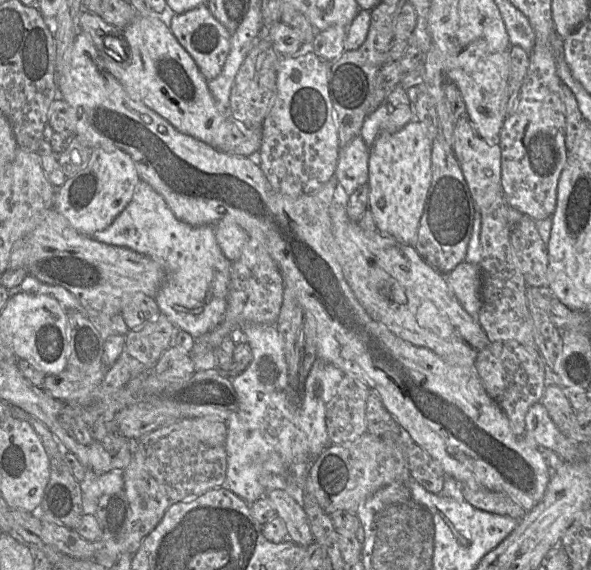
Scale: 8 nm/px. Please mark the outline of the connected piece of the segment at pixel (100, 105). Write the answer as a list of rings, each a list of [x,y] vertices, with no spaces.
[[[81,31],[74,39],[68,61],[64,59],[63,67],[58,71],[57,88],[58,96],[69,105],[73,112],[74,135],[91,149],[103,148],[105,150],[122,150],[129,154],[134,162],[140,180],[148,183],[163,197],[177,219],[192,226],[216,225],[219,221],[231,221],[243,228],[250,239],[257,239],[263,244],[280,271],[284,289],[290,289],[294,293],[303,309],[305,331],[314,342],[317,358],[333,364],[344,374],[362,380],[368,385],[370,390],[377,392],[384,407],[394,417],[400,427],[408,433],[413,443],[425,449],[435,460],[437,460],[446,476],[452,477],[458,481],[459,484],[462,484],[464,481],[475,481],[488,490],[503,493],[514,502],[518,503],[526,512],[533,509],[543,498],[552,471],[550,470],[548,461],[543,455],[542,447],[538,446],[535,439],[529,435],[526,430],[520,435],[515,435],[513,433],[506,414],[485,391],[477,370],[473,367],[467,368],[448,364],[430,349],[415,346],[401,339],[393,334],[387,327],[374,321],[356,299],[345,280],[342,270],[342,252],[332,234],[332,221],[329,216],[329,206],[333,199],[335,185],[338,182],[335,176],[325,183],[317,192],[311,195],[290,197],[277,193],[273,190],[255,160],[244,156],[224,153],[190,135],[181,133],[156,112],[131,98],[118,80],[108,72],[90,37]]]

